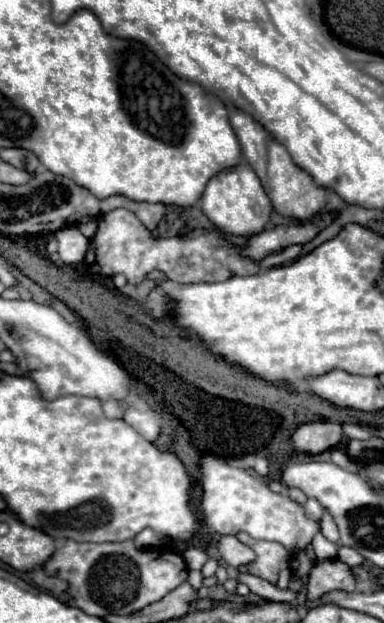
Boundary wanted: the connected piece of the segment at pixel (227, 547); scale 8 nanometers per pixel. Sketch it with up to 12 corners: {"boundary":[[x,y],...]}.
{"boundary":[[235,536],[219,540],[219,554],[233,568],[247,566],[255,552]]}

